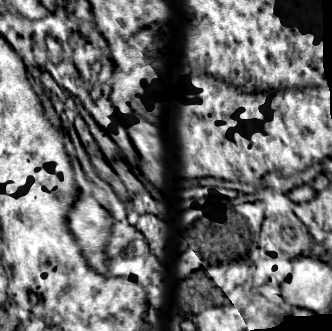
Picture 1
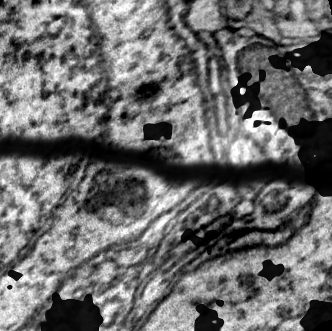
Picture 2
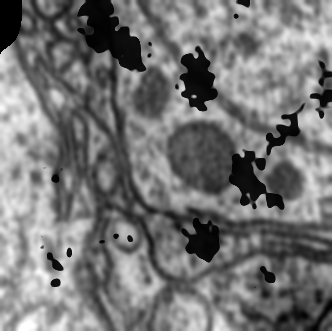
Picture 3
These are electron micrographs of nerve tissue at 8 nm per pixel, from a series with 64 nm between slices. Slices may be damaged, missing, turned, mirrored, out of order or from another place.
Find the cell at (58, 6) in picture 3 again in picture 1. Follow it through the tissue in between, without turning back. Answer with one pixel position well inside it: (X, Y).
(32, 3)

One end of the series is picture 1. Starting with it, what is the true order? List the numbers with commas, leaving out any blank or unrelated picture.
1, 2, 3

